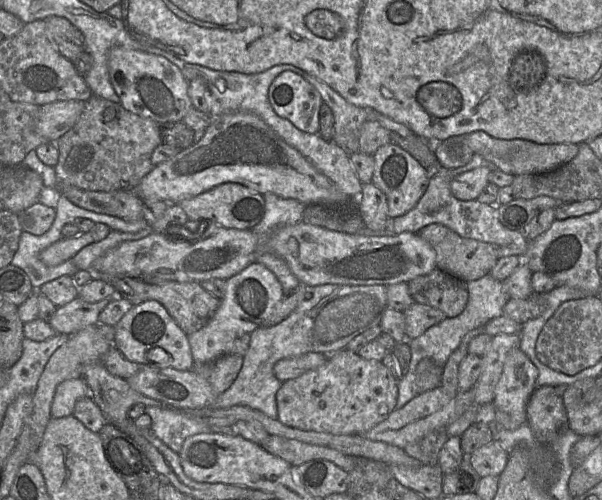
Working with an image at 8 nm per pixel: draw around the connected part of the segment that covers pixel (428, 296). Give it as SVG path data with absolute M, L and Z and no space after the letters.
M439 268L410 280L408 287L415 303L432 306L450 318L459 315L468 302L467 283Z

